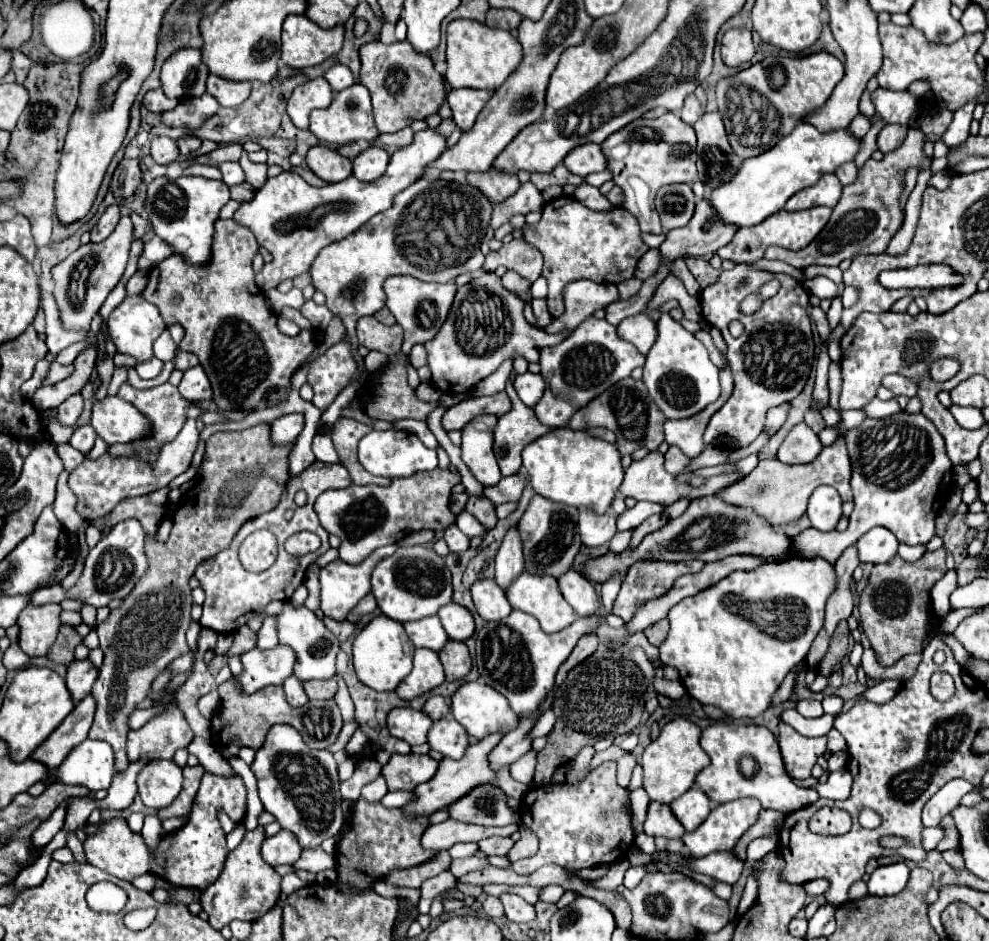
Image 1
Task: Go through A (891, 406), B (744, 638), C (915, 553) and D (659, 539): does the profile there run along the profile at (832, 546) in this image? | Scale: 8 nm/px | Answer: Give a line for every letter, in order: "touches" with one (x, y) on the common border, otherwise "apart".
A: touches (887, 416)
B: touches (813, 557)
C: touches (912, 545)
D: touches (791, 547)

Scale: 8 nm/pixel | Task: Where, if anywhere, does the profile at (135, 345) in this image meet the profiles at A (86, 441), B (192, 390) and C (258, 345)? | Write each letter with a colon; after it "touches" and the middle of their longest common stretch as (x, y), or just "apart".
A: apart
B: apart
C: touches (156, 308)

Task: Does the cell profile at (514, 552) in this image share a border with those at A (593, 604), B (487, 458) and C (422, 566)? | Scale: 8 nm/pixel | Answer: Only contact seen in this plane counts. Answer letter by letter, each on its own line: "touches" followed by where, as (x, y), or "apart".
A: apart
B: apart
C: apart

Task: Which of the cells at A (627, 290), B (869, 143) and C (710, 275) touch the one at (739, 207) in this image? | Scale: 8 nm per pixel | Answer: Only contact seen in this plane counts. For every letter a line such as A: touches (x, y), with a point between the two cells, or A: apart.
A: apart
B: touches (860, 151)
C: apart

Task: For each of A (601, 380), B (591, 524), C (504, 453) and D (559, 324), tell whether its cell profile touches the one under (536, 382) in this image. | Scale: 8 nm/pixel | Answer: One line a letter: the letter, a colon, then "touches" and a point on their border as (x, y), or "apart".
A: touches (544, 391)
B: apart
C: touches (520, 398)
D: apart

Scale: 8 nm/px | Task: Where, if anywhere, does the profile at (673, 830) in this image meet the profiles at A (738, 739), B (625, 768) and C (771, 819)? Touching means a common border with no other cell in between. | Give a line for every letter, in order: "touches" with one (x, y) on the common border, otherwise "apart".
A: apart
B: apart
C: apart

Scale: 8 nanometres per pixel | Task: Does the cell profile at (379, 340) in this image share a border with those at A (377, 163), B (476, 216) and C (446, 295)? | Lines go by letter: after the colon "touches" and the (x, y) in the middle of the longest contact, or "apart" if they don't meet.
A: apart
B: touches (356, 326)
C: touches (403, 336)

